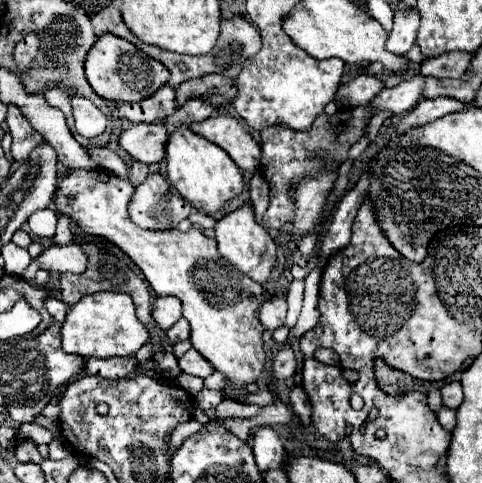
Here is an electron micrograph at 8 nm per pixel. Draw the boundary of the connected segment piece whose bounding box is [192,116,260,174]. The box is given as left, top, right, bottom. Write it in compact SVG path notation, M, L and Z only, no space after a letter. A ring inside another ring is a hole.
M214 116L204 122L194 122L192 132L224 148L240 170L254 174L260 168L260 144L240 120L232 116Z

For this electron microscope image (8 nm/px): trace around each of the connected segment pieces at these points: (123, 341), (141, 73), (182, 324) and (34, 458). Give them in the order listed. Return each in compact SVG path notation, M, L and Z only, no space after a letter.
M94 292L76 302L62 326L62 348L70 354L80 354L84 358L112 358L112 356L134 356L142 344L150 340L148 330L134 314L134 302L128 294L116 292Z
M108 32L96 40L96 44L90 48L86 56L86 78L94 92L106 100L140 102L152 96L160 86L164 86L170 78L170 72L168 68L164 68L164 64L140 52L132 42L120 36L112 36Z
M180 318L170 330L166 330L166 336L168 336L168 340L170 340L172 344L182 342L182 340L188 340L188 338L190 338L190 324L188 324L188 320Z
M22 440L22 442L16 442L16 448L14 448L14 458L18 462L36 462L40 464L44 458L38 454L36 450L36 444L28 442L28 440Z

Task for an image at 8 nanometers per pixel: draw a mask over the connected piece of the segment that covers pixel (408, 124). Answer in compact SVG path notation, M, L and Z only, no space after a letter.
M422 98L412 110L408 110L408 114L404 118L400 118L400 122L396 124L396 134L404 134L410 128L424 126L436 118L442 118L450 112L458 112L462 108L464 108L464 104L454 98L434 98L434 100Z

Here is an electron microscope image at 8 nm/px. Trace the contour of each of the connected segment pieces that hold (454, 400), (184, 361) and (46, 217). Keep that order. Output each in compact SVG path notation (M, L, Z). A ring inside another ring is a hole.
M460 382L444 384L440 388L440 394L442 394L444 406L448 406L448 408L458 408L462 404L462 386L460 386Z
M190 348L180 360L180 370L186 372L186 374L192 374L192 376L200 376L200 378L206 378L214 372L212 364L208 364L208 360L204 360L204 356L200 356L200 352L196 352L194 348Z
M40 210L28 218L28 226L38 238L52 238L56 232L56 220L58 216L52 216L52 210Z

